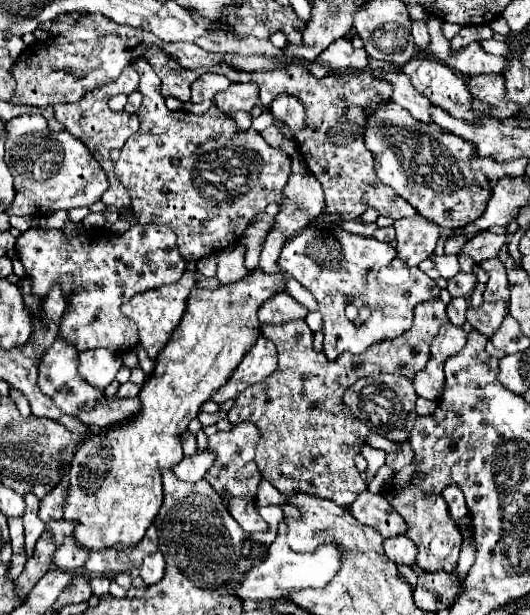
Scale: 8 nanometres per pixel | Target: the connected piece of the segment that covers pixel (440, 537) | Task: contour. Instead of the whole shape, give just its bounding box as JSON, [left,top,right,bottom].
[383,478,463,572]

